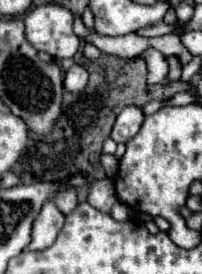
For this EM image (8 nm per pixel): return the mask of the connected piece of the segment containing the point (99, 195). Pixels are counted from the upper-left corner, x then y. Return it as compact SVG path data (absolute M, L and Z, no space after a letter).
M108 177L90 183L90 187L88 187L88 203L92 207L96 207L98 211L102 211L102 213L110 213L112 205L116 203L114 183Z

